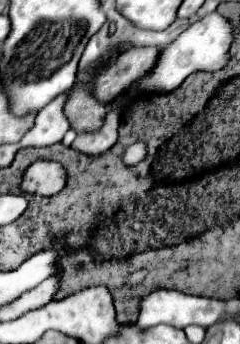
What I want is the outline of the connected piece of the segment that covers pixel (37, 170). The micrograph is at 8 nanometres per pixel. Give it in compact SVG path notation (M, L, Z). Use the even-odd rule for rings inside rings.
M37 161L25 171L23 189L37 195L55 195L65 185L65 171L57 161Z

